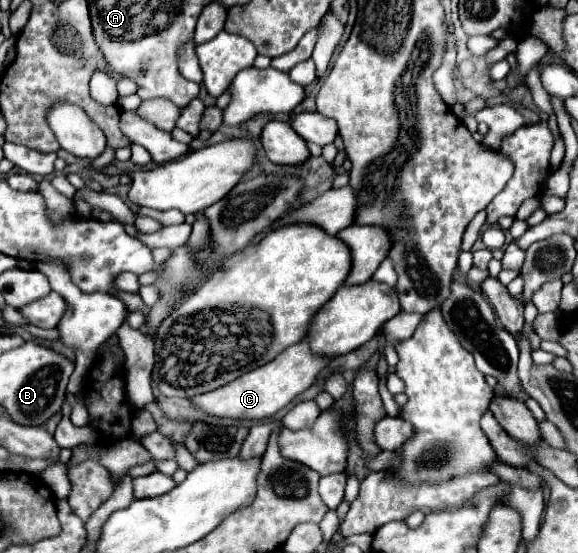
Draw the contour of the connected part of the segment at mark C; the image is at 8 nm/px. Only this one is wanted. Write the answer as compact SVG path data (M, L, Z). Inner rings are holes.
M303 338L295 346L285 348L277 358L267 362L265 366L247 372L245 376L239 376L225 388L217 388L213 392L195 396L191 402L213 414L213 416L227 416L237 420L263 420L277 414L281 408L285 408L297 394L305 392L317 378L317 374L331 362L327 356L317 356L309 348L309 340Z

